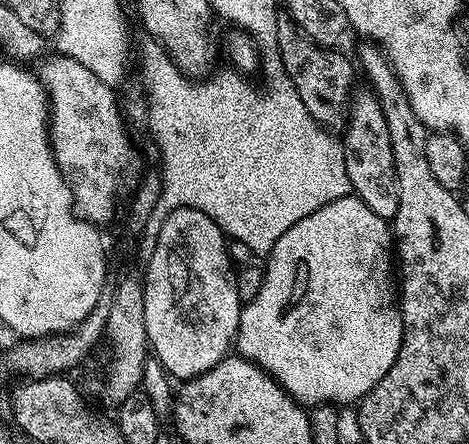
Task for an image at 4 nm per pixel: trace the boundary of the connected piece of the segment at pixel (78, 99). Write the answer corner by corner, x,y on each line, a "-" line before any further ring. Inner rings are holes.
53,53
49,59
44,59
40,63
40,71
38,70
38,78
40,84
44,87
44,92
48,95
48,140
52,143
52,152
54,153
54,161
58,165
58,169
62,173
62,177
66,181
66,185
72,194
72,206
77,215
88,223
95,223
97,225
105,225
116,215
116,202
120,199
120,194
124,190
131,188
137,182
138,176
141,174
140,159
136,156
136,147
132,144
132,139
128,136
128,131
124,128
124,119
120,116
120,103
116,100
113,84
101,81
98,77
94,77
94,73
90,73
90,69
86,69
86,65
82,65
79,61
74,61
69,55
61,55

